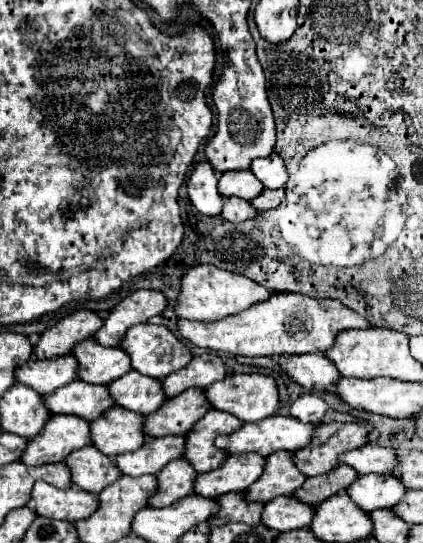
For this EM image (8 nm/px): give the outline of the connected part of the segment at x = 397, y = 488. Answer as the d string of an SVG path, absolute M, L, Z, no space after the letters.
M366 474L360 476L346 492L360 508L374 512L378 508L394 508L402 500L406 488L392 474Z

